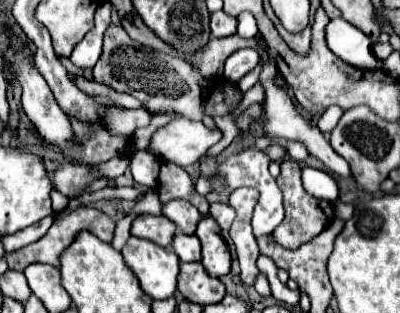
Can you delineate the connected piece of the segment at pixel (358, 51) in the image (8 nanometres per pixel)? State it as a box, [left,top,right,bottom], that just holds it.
[325,18,383,70]

